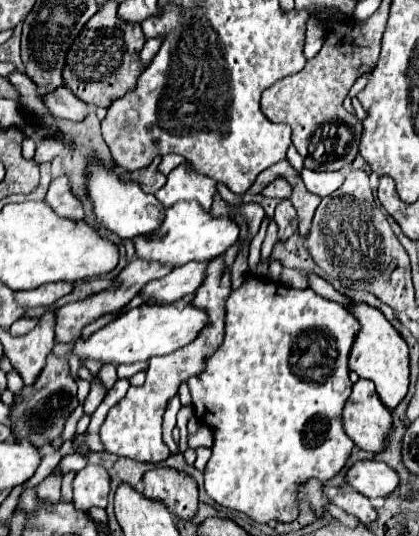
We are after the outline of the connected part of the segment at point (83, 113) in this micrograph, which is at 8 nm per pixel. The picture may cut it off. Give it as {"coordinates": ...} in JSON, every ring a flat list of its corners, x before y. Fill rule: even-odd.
{"coordinates":[[66,86,58,88,56,92,44,94,44,102,54,116,70,122,82,122,88,116,88,106,82,100,78,100]]}

